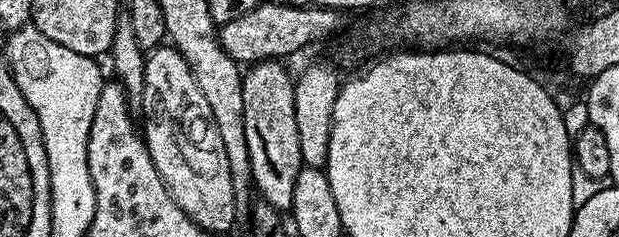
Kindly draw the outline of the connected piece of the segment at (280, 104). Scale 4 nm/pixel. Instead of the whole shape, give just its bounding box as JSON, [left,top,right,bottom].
[242,60,303,210]

